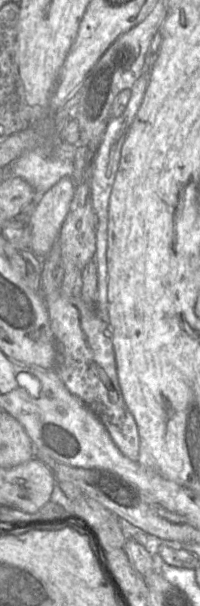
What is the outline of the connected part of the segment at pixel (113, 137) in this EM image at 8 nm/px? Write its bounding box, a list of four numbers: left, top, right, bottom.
[89,31,161,321]

